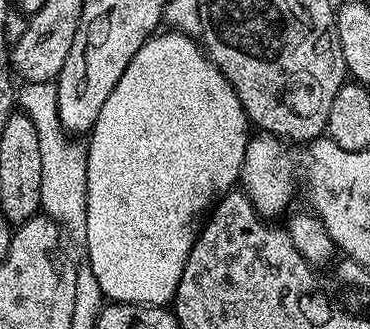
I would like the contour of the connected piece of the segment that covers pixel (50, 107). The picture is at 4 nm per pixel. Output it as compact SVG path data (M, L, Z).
M53 81L21 84L16 93L16 103L21 114L36 125L40 137L40 201L41 210L55 219L71 240L86 237L86 147L71 141L58 122L58 86Z

